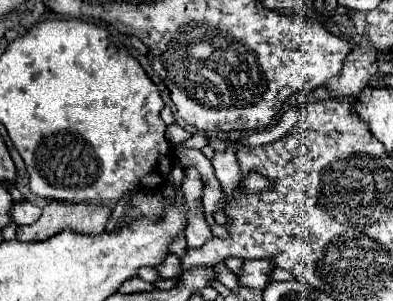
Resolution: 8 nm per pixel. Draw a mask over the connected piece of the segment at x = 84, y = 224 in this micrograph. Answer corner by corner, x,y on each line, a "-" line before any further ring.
50,199
42,217
32,225
22,225
16,231
18,241
44,241
58,231
72,227
80,233
102,233
112,209
90,203
56,203

